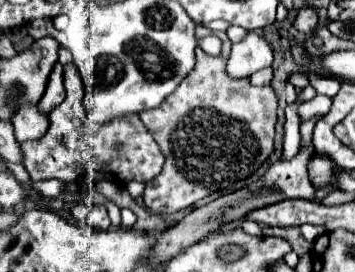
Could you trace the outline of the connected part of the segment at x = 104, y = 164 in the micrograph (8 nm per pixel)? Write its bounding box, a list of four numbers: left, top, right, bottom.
[21,64,165,184]

